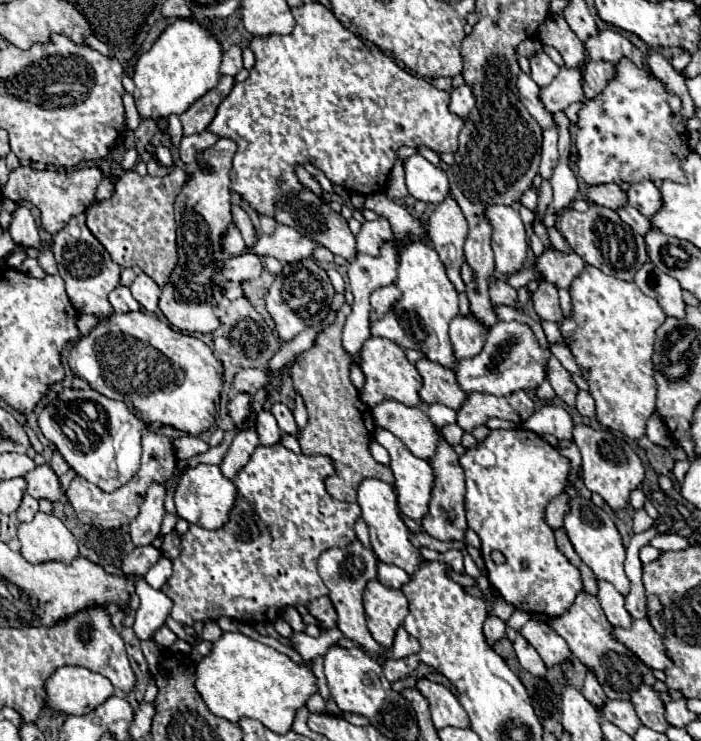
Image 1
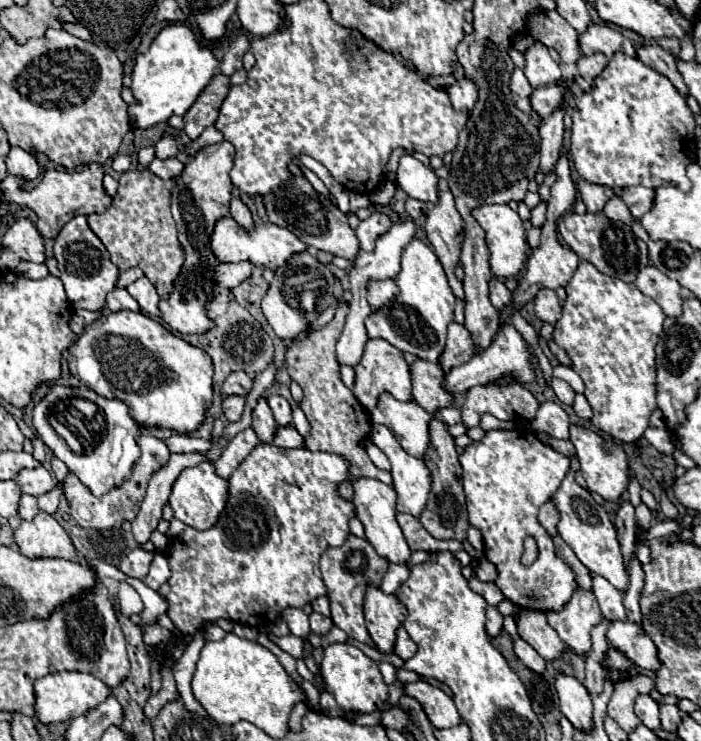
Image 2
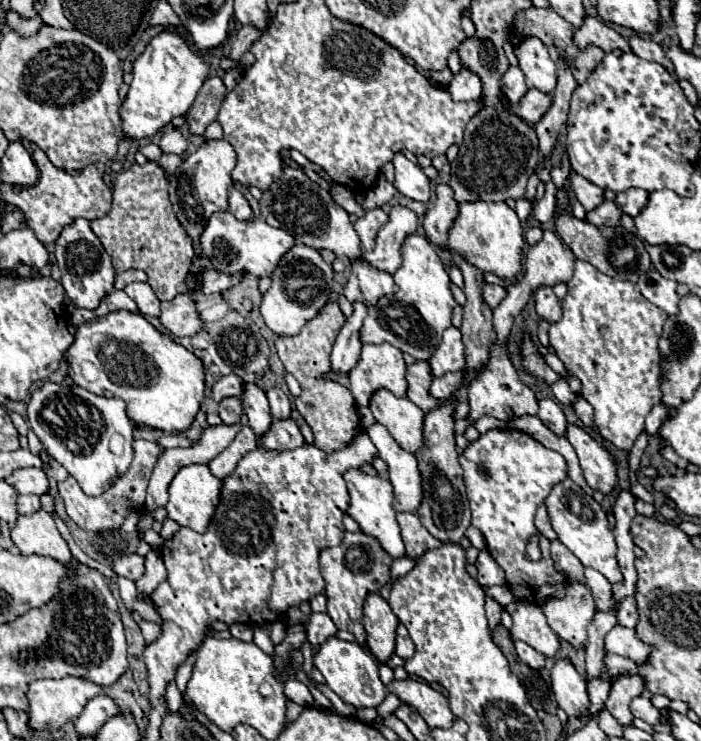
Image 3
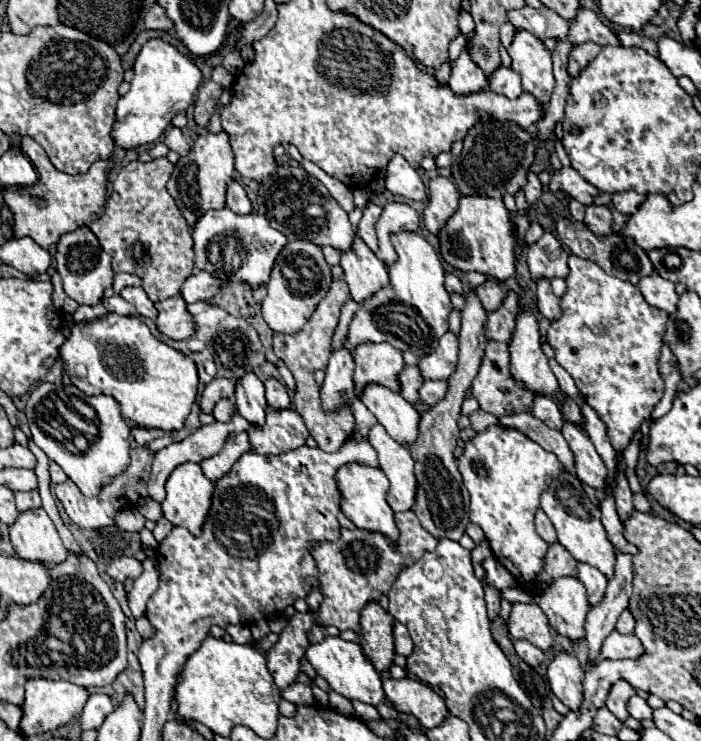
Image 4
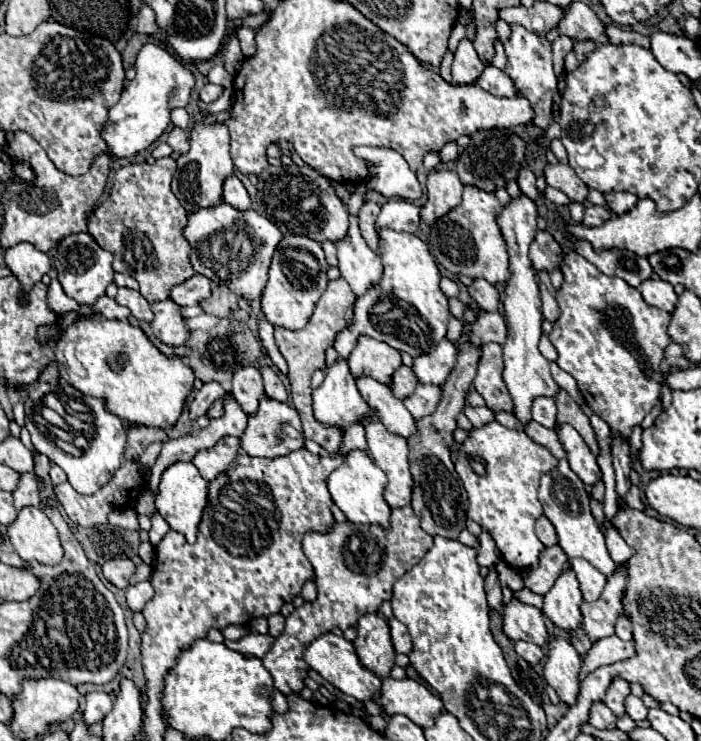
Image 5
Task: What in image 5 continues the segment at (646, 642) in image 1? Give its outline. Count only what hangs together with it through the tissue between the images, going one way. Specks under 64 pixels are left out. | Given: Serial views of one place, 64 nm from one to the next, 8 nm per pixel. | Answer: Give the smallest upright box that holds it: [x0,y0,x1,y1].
[580,634,636,680]

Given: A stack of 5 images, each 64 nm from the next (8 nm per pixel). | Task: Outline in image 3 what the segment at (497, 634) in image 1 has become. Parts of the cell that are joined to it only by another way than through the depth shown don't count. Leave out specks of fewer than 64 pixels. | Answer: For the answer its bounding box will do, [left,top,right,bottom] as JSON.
[486,598,502,630]

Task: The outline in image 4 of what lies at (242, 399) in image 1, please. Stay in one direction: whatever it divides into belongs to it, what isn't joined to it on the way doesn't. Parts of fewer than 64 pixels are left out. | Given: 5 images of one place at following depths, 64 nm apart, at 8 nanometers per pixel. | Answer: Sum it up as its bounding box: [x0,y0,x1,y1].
[214,398,236,422]

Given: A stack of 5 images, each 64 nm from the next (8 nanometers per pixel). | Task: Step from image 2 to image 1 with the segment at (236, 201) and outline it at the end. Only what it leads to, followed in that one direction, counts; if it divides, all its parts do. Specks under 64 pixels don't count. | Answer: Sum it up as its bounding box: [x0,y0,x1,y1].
[232,206,256,248]

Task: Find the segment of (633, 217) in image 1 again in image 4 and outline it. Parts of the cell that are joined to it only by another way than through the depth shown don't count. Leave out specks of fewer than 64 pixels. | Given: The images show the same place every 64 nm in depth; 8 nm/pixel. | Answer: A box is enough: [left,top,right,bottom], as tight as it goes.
[584,206,612,234]

